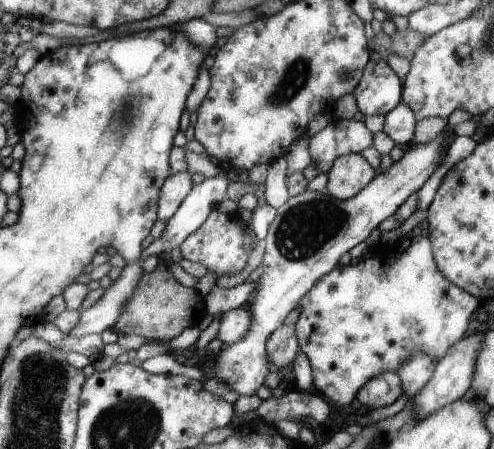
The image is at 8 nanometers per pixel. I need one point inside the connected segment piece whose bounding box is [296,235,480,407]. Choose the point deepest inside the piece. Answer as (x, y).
(357, 321)

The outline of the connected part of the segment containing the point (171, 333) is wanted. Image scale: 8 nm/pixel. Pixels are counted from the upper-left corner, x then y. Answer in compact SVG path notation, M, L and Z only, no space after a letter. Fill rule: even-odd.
M159 261L158 266L150 273L142 272L134 295L124 304L112 331L116 334L136 334L148 340L169 341L177 337L182 330L198 326L204 317L204 298L194 288L186 288L172 276L170 262Z

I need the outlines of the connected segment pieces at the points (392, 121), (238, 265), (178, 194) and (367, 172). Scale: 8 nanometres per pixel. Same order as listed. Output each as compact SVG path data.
M402 100L384 116L383 132L390 136L395 144L406 144L414 136L416 122L414 112Z
M215 209L208 220L180 244L182 258L204 265L217 276L242 272L248 262L248 252L244 250L244 226L244 222L236 214L229 215Z
M188 171L172 174L160 186L158 218L167 222L184 203L195 184Z
M350 153L335 161L327 173L326 190L332 198L347 200L363 191L377 176L372 166L360 153Z

